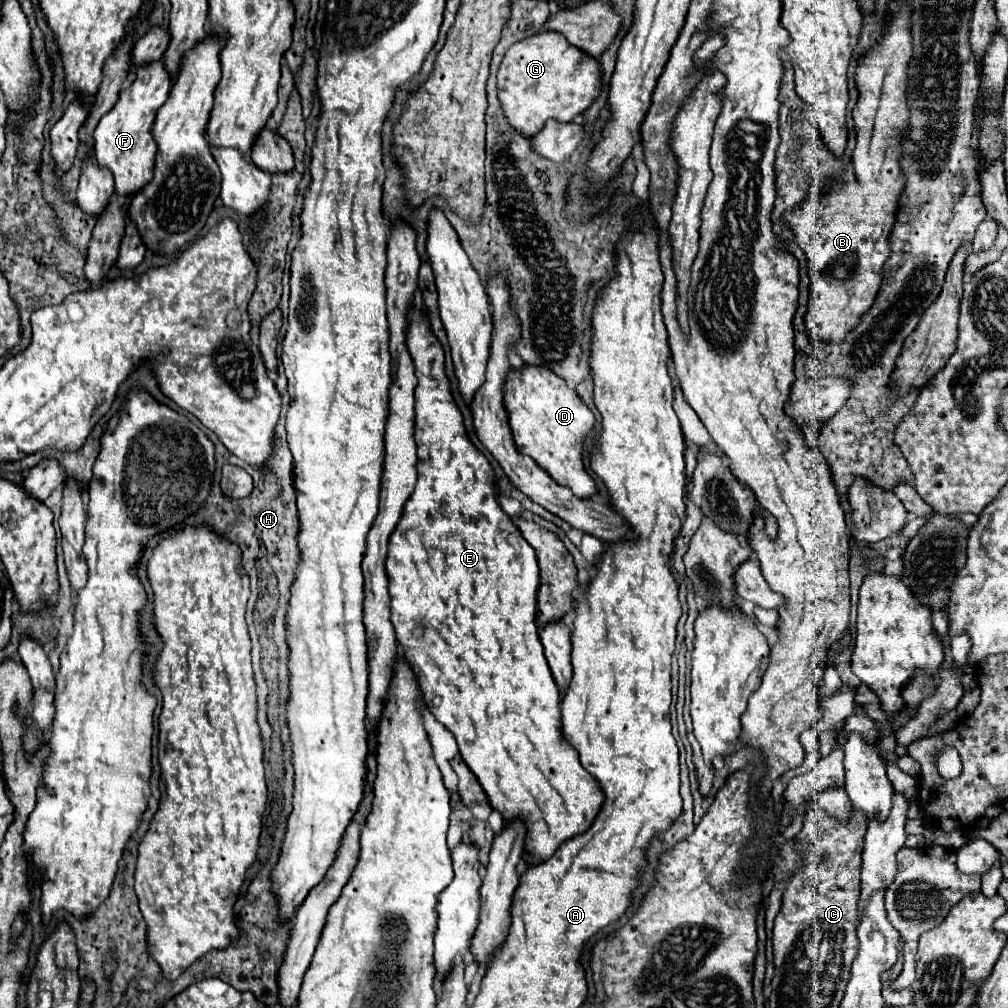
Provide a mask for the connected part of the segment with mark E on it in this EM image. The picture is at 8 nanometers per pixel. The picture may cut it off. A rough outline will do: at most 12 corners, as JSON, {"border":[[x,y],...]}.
{"border":[[423,311],[391,623],[527,865],[605,799]]}

